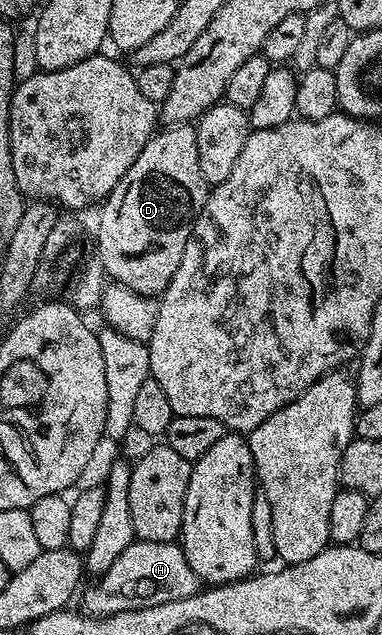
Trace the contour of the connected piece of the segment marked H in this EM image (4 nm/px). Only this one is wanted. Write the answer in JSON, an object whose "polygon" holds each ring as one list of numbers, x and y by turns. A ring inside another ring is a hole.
{"polygon":[[134,541,88,591,85,589,83,613,93,618,109,618,118,612,130,612,150,608,154,604,166,604,170,600,182,600,197,593,202,583,190,568,183,549,170,542]]}

